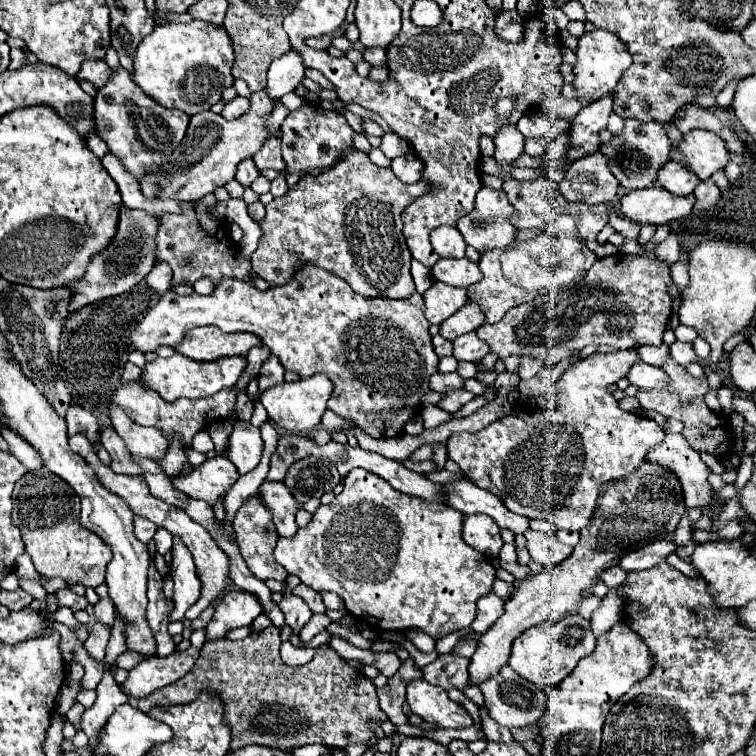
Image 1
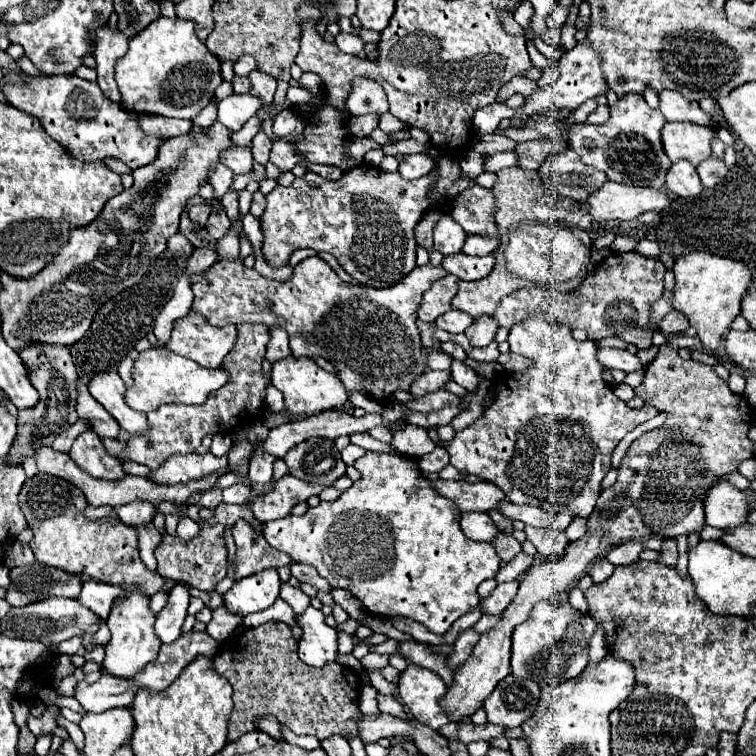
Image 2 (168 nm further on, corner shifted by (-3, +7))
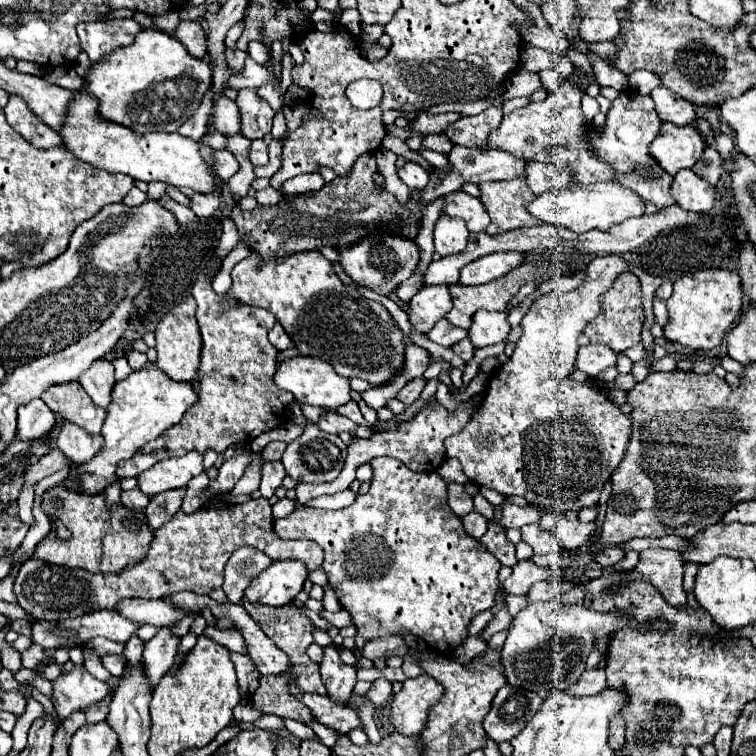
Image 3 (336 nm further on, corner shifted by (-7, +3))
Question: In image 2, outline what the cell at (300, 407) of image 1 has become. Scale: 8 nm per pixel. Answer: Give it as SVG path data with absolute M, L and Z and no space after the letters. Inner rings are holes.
M289 355L281 361L275 361L271 369L271 383L285 395L287 411L293 415L309 417L327 409L337 409L347 401L347 391L343 389L343 383L307 357Z

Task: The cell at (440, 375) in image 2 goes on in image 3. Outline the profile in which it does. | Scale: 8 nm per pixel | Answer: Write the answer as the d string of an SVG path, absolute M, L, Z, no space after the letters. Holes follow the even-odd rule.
M423 377L411 379L411 381L401 389L401 393L397 395L397 399L401 399L401 401L407 403L407 405L411 405L413 401L417 401L417 399L421 397L421 391L425 389L425 385L427 385L427 381L425 381Z

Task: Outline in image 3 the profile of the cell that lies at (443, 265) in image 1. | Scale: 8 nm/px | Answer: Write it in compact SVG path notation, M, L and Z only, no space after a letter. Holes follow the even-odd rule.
M493 253L485 255L473 263L467 263L461 269L461 279L459 283L463 285L479 285L479 283L489 283L495 277L501 277L509 273L513 267L517 267L523 261L521 253Z

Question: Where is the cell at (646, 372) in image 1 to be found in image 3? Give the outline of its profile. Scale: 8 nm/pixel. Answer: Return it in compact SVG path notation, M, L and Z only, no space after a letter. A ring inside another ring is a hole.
M589 343L579 349L575 365L589 377L597 377L607 367L617 367L617 355L603 343Z

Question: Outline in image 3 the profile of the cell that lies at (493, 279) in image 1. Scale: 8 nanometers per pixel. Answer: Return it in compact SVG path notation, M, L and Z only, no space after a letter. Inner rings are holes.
M527 255L525 261L523 261L519 267L515 267L515 269L509 271L507 275L497 277L497 279L485 283L485 285L477 285L477 287L451 285L449 291L451 291L451 297L453 297L453 309L449 311L447 319L449 319L453 325L457 325L457 327L469 329L469 327L471 327L471 319L473 319L473 315L475 315L479 309L487 309L487 311L505 311L505 309L507 309L507 303L519 293L519 289L521 289L525 283L533 281L535 285L539 285L539 283L545 281L545 279L541 279L539 273L533 273L533 271L535 271L535 269L533 269L531 255Z

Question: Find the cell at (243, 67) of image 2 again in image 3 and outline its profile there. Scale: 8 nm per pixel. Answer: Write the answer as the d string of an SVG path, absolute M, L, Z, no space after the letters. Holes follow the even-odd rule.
M251 41L251 43L249 43L247 53L249 53L249 57L251 57L255 63L259 63L259 65L265 65L265 63L267 63L267 57L269 57L269 55L267 55L265 47L259 45L257 41Z

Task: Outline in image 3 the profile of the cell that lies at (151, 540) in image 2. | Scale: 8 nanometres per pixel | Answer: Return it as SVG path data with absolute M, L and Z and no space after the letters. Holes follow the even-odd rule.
M175 489L171 493L155 495L155 501L149 501L145 515L147 515L151 531L165 525L179 511L183 497L185 497L185 489Z

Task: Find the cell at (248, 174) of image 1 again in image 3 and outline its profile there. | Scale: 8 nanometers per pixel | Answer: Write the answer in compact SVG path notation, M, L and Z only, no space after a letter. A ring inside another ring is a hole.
M227 149L215 151L215 173L217 173L217 177L221 177L223 181L229 181L237 171L239 171L239 161L235 159L235 155L231 151L227 151Z

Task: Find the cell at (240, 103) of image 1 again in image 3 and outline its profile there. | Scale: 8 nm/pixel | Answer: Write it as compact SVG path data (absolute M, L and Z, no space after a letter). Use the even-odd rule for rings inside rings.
M221 97L213 107L215 129L225 135L241 133L241 111L239 105L227 97Z

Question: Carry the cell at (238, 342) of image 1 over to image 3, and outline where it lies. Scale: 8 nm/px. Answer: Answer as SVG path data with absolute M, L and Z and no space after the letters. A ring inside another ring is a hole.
M189 297L185 303L173 307L155 327L155 335L157 335L157 347L155 347L157 361L155 363L159 365L159 369L169 373L171 379L177 379L177 381L195 381L201 367L203 341L201 341L195 309L197 309L197 303L193 297Z

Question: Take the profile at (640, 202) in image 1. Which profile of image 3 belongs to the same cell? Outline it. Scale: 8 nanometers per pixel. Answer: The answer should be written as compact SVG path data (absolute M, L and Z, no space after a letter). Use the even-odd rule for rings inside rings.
M599 181L591 185L575 185L567 189L553 189L539 197L535 197L531 203L527 203L529 213L533 217L553 223L565 229L573 229L575 233L587 233L591 229L609 231L613 225L623 223L631 217L645 215L645 199L641 199L635 191L619 185L617 181Z

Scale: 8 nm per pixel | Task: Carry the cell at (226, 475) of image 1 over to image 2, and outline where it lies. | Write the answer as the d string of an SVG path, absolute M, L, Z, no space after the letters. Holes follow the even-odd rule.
M175 453L171 455L159 469L149 473L149 479L163 485L187 483L193 479L201 479L213 471L219 471L227 465L227 457L197 455L197 453Z

